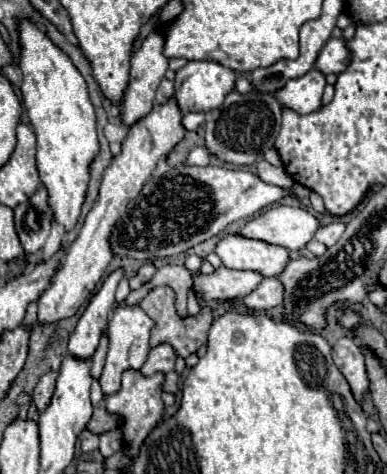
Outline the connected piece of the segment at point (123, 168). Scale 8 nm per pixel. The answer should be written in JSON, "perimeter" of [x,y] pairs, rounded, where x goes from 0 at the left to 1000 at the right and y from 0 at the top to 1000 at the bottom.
{"perimeter":[[[452,211],[401,224],[380,245],[370,245],[354,262],[333,270],[333,283],[318,300],[318,316],[307,329],[297,329],[292,346],[271,359],[261,392],[256,392],[256,418],[251,430],[235,439],[235,447],[220,460],[220,473],[178,523],[173,540],[163,544],[163,561],[152,565],[147,582],[132,591],[132,603],[111,616],[98,631],[98,677],[147,679],[163,671],[189,667],[204,646],[230,633],[245,599],[266,586],[276,557],[292,549],[282,498],[307,464],[318,456],[328,430],[359,409],[375,380],[390,376],[406,342],[442,325],[442,316],[457,308],[457,300],[478,287],[478,270],[468,266],[468,232]]]}

